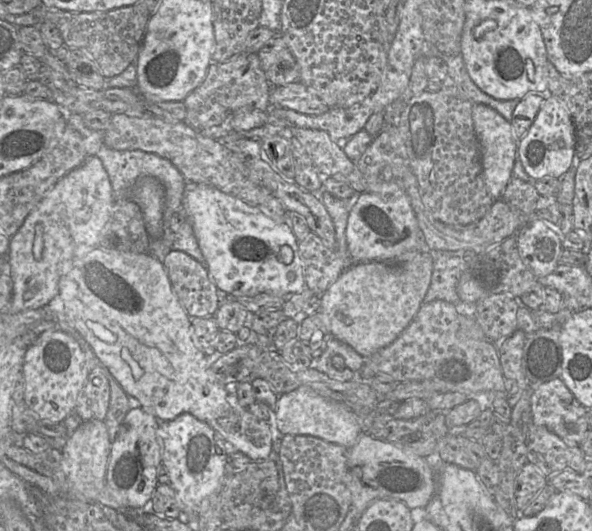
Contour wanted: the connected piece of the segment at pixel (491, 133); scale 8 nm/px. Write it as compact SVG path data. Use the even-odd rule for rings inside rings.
M474 103L473 123L478 139L484 181L492 198L497 200L502 198L504 190L513 176L519 139L513 132L511 122L507 121L500 113L488 105Z

